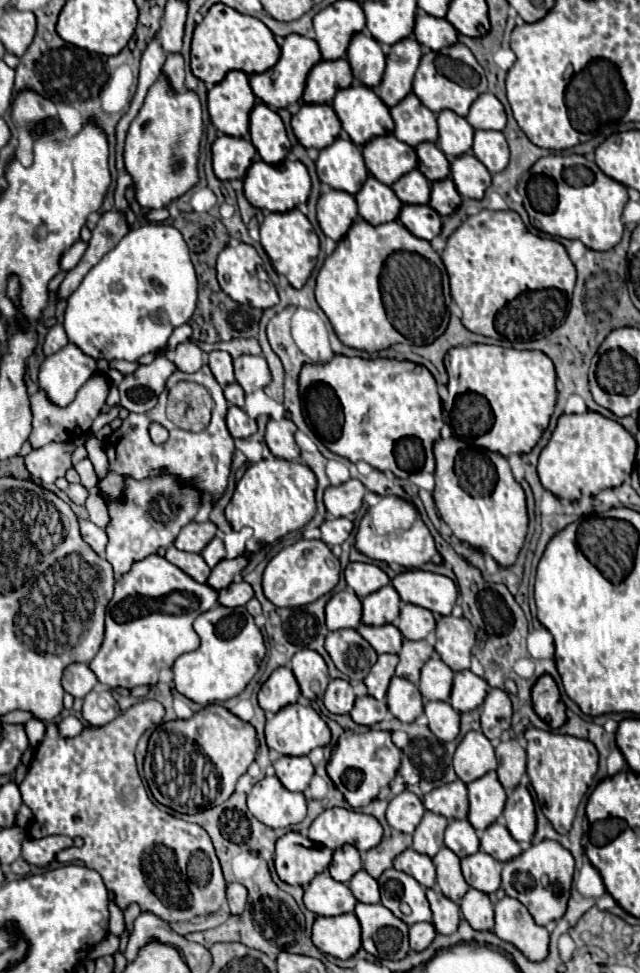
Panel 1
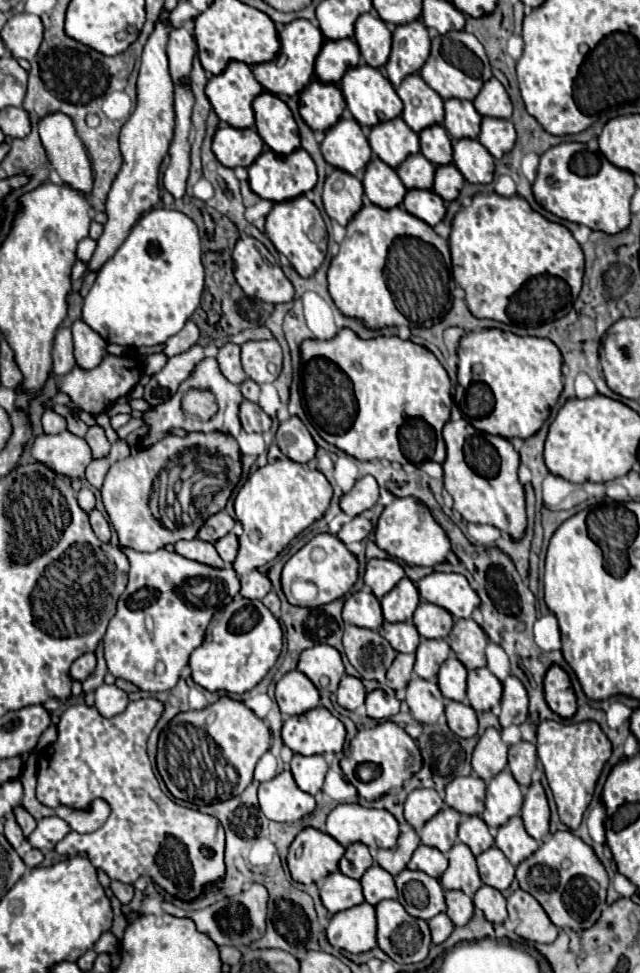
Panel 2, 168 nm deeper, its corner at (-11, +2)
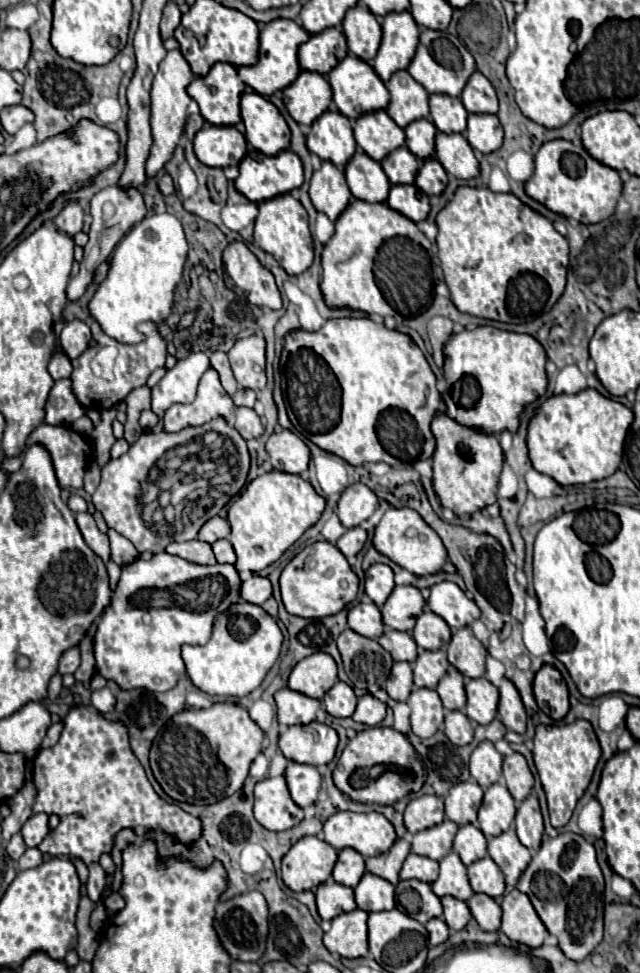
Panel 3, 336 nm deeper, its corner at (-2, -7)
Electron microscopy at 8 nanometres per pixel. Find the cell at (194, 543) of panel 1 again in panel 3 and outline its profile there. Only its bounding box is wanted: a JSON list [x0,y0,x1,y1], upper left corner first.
[198,516,230,544]

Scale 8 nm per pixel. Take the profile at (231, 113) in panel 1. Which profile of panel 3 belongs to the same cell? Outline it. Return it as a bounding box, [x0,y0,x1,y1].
[188,62,246,126]

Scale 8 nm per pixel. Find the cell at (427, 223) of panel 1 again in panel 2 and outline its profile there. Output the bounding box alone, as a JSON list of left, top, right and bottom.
[403,191,445,225]

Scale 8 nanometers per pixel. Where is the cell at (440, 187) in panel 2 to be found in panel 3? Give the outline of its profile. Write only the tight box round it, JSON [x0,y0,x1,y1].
[416,158,448,196]

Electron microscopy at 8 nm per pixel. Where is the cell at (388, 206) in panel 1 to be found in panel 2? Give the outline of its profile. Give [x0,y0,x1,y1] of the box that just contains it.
[363,155,405,209]

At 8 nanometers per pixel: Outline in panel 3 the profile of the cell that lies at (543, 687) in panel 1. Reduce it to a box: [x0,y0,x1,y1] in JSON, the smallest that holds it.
[534,664,568,720]

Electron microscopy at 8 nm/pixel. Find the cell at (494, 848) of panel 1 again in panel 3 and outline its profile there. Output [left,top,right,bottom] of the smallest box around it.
[488,828,532,888]

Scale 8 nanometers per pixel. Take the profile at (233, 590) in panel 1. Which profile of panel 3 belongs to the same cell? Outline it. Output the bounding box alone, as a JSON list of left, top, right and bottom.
[240,574,272,604]

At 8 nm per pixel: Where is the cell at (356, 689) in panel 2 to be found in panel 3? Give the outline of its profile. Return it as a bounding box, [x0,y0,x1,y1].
[324,682,356,718]

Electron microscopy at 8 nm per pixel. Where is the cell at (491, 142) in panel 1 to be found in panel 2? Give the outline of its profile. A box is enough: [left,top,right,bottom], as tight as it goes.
[479,117,515,159]

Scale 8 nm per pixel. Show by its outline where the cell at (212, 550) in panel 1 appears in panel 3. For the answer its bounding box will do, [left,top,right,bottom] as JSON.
[212,540,236,564]

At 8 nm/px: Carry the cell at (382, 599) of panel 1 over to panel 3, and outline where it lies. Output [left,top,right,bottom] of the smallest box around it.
[382,586,424,632]

